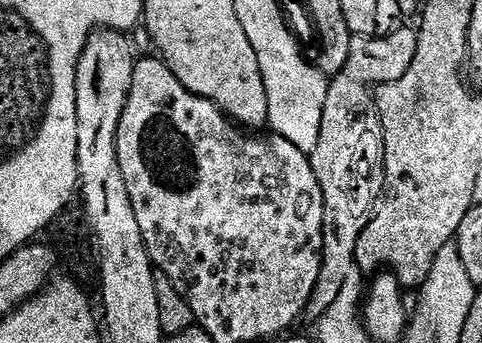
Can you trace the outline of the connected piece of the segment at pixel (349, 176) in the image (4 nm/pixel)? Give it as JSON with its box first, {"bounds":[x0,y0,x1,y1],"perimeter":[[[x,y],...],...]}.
{"bounds":[307,27,417,318],"perimeter":[[[413,27],[397,29],[386,37],[354,37],[351,55],[347,55],[347,67],[343,67],[343,71],[330,80],[327,103],[323,107],[323,127],[319,131],[319,147],[315,147],[311,154],[315,179],[319,179],[319,187],[323,191],[325,214],[321,270],[307,310],[310,318],[321,317],[323,311],[335,303],[347,274],[357,264],[359,239],[369,226],[369,205],[363,198],[357,197],[356,145],[361,141],[360,129],[368,125],[376,126],[379,121],[373,88],[403,79],[415,59],[416,50],[417,29]]]}

